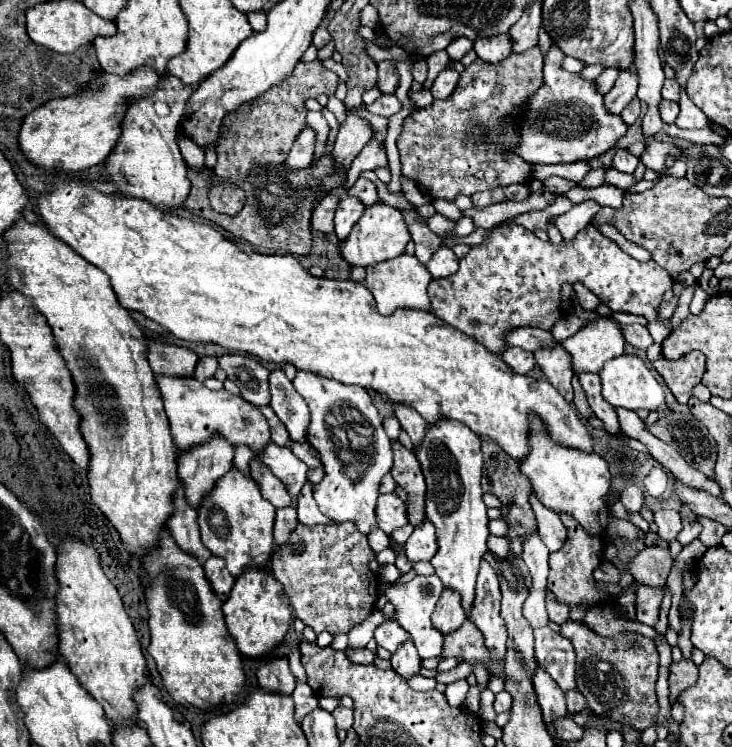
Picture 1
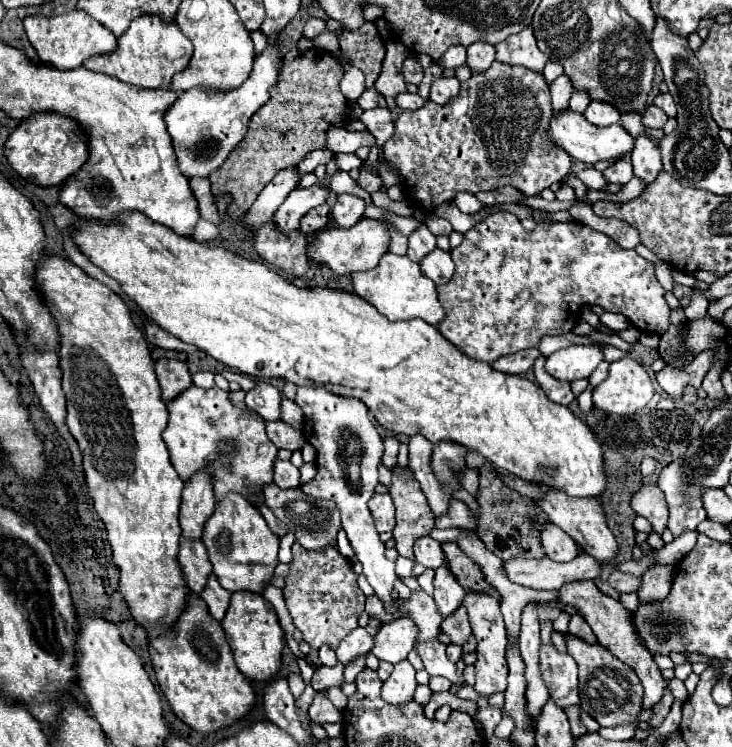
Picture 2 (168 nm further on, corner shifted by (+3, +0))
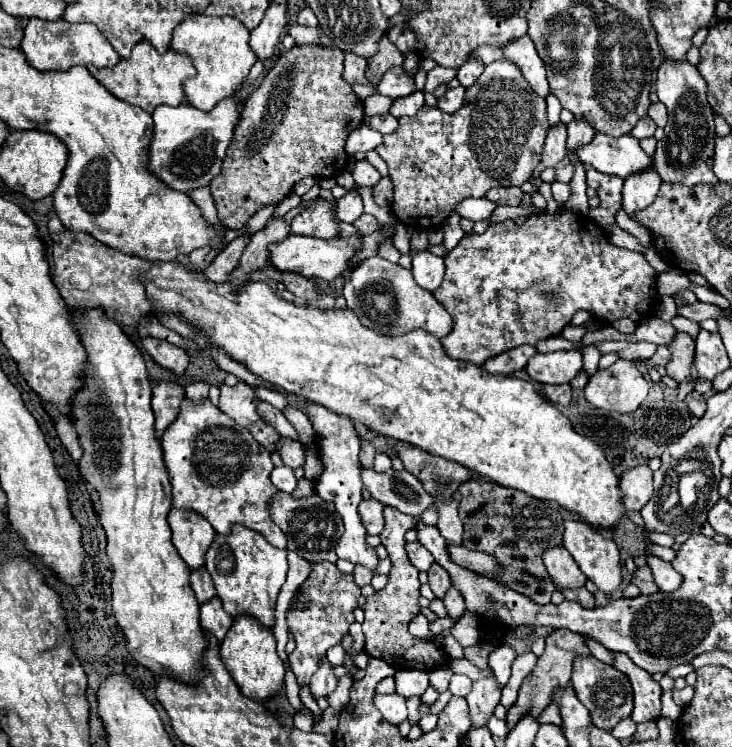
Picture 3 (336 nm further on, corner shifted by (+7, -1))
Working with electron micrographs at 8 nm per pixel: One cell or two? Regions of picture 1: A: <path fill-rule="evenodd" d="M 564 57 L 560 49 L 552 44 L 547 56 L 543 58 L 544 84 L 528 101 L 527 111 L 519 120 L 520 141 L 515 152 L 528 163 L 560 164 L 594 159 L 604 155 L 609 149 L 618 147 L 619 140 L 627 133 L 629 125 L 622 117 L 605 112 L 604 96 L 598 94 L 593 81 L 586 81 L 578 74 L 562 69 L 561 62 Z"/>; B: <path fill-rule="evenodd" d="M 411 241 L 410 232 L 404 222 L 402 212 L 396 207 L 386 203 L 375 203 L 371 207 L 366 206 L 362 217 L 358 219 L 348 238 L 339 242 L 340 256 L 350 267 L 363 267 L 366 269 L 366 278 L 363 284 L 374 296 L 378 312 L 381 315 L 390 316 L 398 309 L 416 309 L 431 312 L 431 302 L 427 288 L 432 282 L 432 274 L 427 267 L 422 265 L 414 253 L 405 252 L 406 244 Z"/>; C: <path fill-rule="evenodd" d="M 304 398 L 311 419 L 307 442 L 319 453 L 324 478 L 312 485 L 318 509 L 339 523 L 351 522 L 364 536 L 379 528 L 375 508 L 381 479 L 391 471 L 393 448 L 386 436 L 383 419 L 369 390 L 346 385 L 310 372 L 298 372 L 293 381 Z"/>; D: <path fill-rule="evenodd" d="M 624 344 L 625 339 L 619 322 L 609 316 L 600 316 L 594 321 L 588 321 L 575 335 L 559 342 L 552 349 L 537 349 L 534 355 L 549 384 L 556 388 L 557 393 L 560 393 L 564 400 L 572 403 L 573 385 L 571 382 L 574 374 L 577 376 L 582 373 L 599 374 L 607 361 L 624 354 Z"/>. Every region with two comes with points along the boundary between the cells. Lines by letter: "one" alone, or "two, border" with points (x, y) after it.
A: one
B: two, border (405, 252), (385, 259), (365, 268)
C: one
D: two, border (559, 343), (569, 354), (570, 366), (574, 373)

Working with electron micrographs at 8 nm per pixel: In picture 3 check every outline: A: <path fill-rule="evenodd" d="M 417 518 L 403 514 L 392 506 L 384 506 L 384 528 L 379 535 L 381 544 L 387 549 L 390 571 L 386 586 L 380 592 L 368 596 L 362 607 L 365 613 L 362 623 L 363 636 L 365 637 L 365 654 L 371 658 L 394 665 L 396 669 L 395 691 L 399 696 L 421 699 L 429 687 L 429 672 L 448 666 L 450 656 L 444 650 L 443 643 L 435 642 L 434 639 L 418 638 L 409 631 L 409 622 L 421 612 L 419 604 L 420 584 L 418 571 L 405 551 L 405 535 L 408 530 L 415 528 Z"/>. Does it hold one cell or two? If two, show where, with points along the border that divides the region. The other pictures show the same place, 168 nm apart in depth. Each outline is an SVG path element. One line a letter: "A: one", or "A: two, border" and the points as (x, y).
A: two, border (396, 670), (412, 667), (428, 673)

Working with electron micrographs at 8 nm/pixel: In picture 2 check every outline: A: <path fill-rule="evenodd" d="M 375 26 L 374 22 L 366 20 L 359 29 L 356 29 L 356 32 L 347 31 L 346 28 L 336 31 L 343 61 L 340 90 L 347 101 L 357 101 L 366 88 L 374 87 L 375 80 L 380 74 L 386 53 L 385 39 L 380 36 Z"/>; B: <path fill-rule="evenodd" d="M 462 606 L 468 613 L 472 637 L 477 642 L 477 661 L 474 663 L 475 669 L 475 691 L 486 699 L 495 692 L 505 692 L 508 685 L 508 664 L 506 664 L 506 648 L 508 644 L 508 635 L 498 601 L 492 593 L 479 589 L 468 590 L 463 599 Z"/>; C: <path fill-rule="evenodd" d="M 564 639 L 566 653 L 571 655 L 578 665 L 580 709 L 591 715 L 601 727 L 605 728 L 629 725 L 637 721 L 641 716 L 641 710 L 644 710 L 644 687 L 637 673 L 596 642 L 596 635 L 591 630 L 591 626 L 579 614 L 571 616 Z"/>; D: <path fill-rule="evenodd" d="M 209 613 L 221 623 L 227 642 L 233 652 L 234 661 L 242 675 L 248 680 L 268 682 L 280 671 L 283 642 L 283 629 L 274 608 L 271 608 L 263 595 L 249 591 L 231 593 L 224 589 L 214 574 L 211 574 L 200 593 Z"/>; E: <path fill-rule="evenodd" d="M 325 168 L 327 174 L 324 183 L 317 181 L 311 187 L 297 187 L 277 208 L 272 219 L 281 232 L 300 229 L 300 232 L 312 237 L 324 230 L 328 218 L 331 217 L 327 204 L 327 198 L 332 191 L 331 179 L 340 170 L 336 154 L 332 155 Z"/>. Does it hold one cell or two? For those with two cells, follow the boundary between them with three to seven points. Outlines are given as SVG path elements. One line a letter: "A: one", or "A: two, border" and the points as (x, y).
A: two, border (343, 63), (352, 64), (361, 71), (365, 88)
B: one
C: two, border (568, 632), (588, 642), (596, 642)
D: two, border (232, 593), (227, 607), (221, 621)
E: two, border (326, 204), (323, 203), (311, 208), (300, 219), (300, 228)

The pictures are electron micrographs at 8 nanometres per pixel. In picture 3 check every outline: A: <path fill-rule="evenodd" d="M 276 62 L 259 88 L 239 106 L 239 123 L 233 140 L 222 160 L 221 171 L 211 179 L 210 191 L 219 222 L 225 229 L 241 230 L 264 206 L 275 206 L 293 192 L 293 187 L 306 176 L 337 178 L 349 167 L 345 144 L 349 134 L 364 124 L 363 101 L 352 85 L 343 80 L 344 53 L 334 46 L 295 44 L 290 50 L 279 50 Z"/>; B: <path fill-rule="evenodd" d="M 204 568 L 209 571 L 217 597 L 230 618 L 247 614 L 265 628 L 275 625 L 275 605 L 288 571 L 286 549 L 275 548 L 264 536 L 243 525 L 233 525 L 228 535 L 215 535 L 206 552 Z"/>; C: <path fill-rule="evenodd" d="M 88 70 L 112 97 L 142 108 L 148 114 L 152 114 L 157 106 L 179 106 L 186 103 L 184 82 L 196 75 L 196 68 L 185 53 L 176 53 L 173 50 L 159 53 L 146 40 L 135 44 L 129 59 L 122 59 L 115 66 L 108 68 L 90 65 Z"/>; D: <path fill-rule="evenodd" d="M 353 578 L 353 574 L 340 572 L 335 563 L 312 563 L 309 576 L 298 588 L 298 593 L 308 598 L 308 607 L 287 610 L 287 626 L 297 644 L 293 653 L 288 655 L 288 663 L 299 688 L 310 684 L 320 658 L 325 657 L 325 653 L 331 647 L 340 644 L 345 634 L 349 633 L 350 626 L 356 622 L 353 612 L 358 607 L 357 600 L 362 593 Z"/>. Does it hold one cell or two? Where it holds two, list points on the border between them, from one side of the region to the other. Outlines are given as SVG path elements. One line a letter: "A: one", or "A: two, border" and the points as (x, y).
A: one
B: one
C: one
D: one

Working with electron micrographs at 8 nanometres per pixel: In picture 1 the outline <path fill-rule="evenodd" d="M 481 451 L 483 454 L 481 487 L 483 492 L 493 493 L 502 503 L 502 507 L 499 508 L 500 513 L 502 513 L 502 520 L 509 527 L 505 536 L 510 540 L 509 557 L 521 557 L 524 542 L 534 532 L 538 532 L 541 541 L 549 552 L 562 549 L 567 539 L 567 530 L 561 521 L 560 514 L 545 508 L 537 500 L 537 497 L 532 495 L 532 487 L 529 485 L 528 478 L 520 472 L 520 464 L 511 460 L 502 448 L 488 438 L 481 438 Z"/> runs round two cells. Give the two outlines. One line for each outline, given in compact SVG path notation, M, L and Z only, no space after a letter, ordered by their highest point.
M481 438L481 451L483 454L482 478L481 487L483 492L493 493L502 507L502 520L506 522L509 531L506 538L510 540L510 555L509 557L521 557L523 553L524 542L527 537L537 532L537 521L535 519L533 509L530 505L529 497L532 496L533 490L529 485L528 478L520 472L520 464L511 460L510 456L503 451L494 441L488 438Z
M533 495L529 497L529 501L537 521L538 535L545 547L549 552L562 549L567 539L567 530L561 521L560 514L545 508Z

